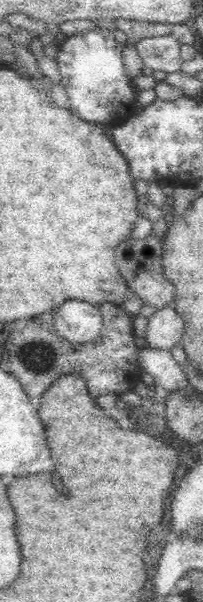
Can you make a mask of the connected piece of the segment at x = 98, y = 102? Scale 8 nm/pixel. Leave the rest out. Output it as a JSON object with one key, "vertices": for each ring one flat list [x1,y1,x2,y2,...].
{"vertices":[[95,28,67,36,57,50,61,84,68,94,69,108,77,118,89,123,116,126,124,123,137,108,137,86,123,64,123,49,110,28]]}

